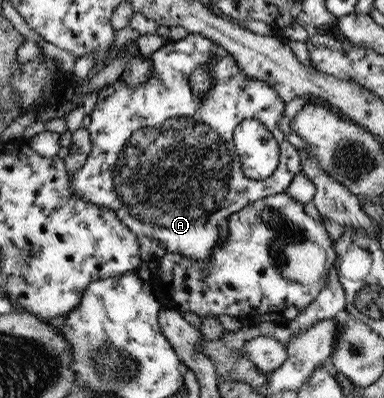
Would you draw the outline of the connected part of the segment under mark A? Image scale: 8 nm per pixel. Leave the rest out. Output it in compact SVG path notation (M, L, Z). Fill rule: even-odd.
M188 32L186 37L180 39L180 41L168 40L166 44L155 51L150 57L144 58L150 58L150 62L152 62L152 77L150 77L144 85L138 85L136 89L132 89L128 83L124 83L124 77L118 77L116 83L112 83L112 85L108 85L106 89L101 89L101 91L98 92L97 102L92 109L92 113L90 113L89 137L92 142L92 152L86 163L76 171L76 175L70 176L70 186L75 189L74 194L82 196L84 200L114 211L114 214L118 216L120 222L124 223L124 225L130 228L136 235L142 234L156 238L156 240L160 241L160 244L166 248L166 251L180 254L182 257L186 257L186 259L194 259L194 261L198 261L198 263L206 263L206 261L212 257L212 249L214 249L219 240L218 224L220 224L223 219L228 218L230 214L240 211L248 204L252 204L260 199L270 198L272 195L283 194L286 189L288 189L288 185L290 185L292 179L300 174L301 158L299 151L297 147L294 147L294 145L285 139L285 135L280 129L280 118L282 118L282 114L284 114L285 102L278 97L277 91L274 91L268 83L264 83L264 81L260 81L260 79L254 79L254 77L250 79L248 75L244 75L244 71L242 71L240 65L236 63L236 59L234 59L234 55L226 51L224 47L218 45L216 41L212 41L212 39L208 39L200 33ZM196 69L206 69L206 71L210 71L210 75L212 75L212 88L210 88L204 96L196 96L196 94L192 92L192 86L190 86L190 75L192 75ZM245 119L260 121L260 123L274 135L279 145L281 156L279 163L274 173L265 180L248 179L248 176L245 176L242 171L241 163L235 151L235 143L233 141L234 129Z

